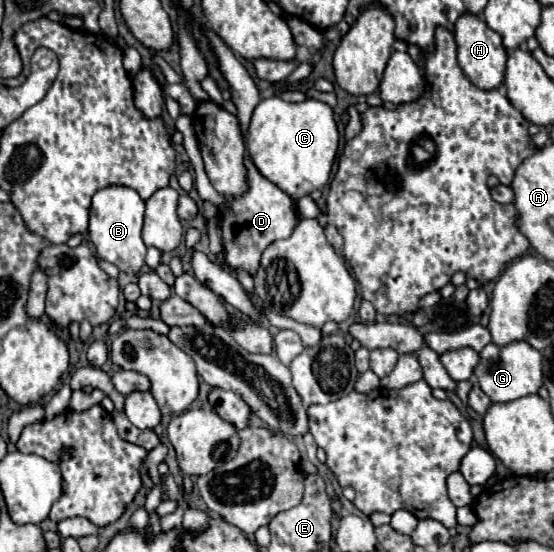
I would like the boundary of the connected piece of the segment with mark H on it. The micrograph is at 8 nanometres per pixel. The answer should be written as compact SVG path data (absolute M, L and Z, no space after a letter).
M461 16L455 24L455 42L457 42L457 58L459 66L463 68L465 76L481 90L495 90L503 84L505 76L505 62L507 62L507 50L501 44L501 36L487 28L485 20L481 16Z

